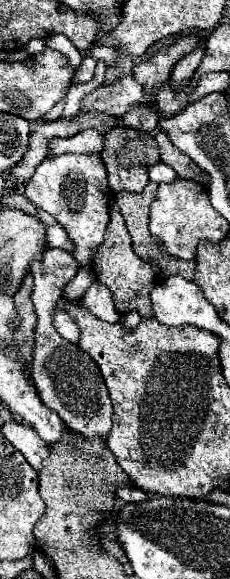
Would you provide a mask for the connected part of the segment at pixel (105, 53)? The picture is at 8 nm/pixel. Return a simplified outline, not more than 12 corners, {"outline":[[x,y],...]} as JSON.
{"outline":[[108,46],[90,48],[84,54],[104,60],[108,66],[116,62],[116,50]]}

